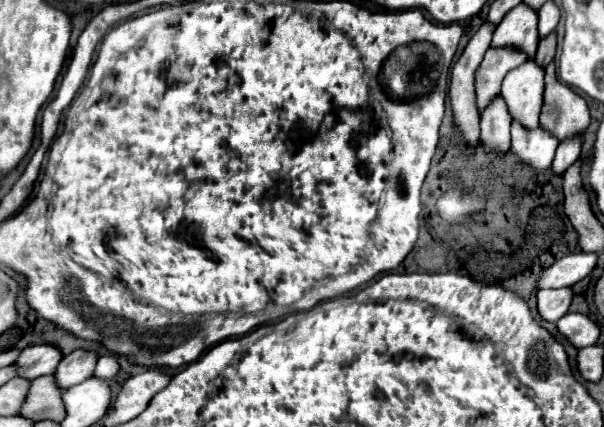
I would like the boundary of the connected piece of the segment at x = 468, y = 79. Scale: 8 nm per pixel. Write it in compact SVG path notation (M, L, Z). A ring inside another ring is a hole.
M484 22L484 24L478 28L478 32L470 38L466 50L462 52L462 56L460 56L458 62L454 64L452 78L450 78L450 100L452 100L452 108L454 108L454 122L456 122L456 128L464 134L464 142L466 142L466 144L472 144L472 146L476 146L476 144L478 144L478 138L480 138L480 110L478 110L478 104L476 104L474 74L476 74L476 70L480 68L486 50L490 48L494 28L496 28L496 26L492 26L490 22Z

